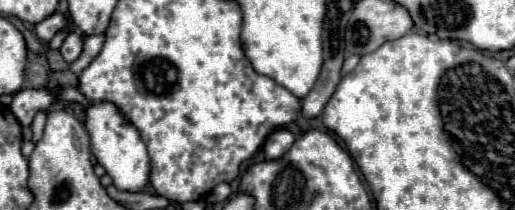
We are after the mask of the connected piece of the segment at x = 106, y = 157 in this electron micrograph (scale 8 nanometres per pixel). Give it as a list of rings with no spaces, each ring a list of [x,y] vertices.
[[[92,102],[86,110],[84,126],[90,136],[90,150],[96,156],[98,164],[102,164],[108,172],[108,176],[114,180],[114,186],[128,192],[144,190],[148,184],[148,172],[150,172],[150,160],[144,142],[140,140],[140,132],[120,116],[120,108],[112,102]]]

